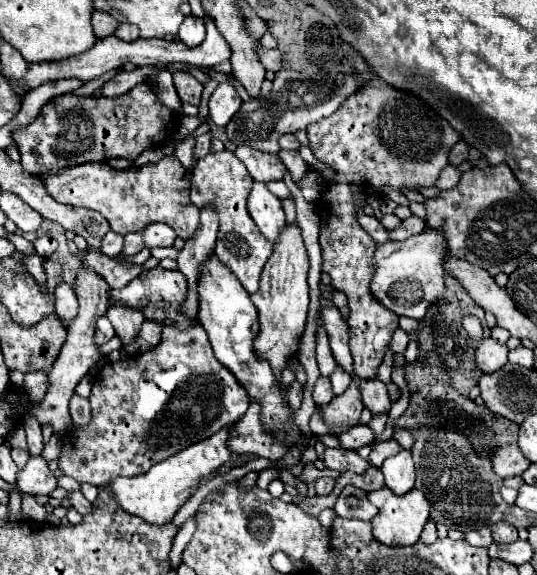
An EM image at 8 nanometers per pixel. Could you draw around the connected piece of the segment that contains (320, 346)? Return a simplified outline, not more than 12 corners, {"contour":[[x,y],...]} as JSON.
{"contour":[[320,321],[316,335],[316,359],[320,373],[330,377],[336,361]]}

